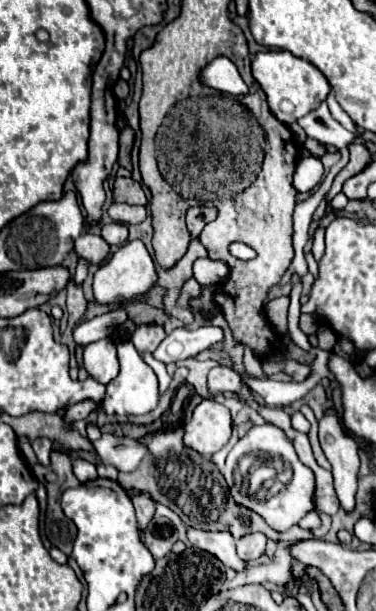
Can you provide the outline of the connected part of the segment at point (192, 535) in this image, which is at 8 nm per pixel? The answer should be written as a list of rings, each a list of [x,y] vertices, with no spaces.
[[[189,527],[187,539],[193,547],[215,555],[225,567],[231,567],[235,571],[245,569],[245,563],[235,553],[235,539],[231,533],[211,533],[211,531],[199,531]]]

